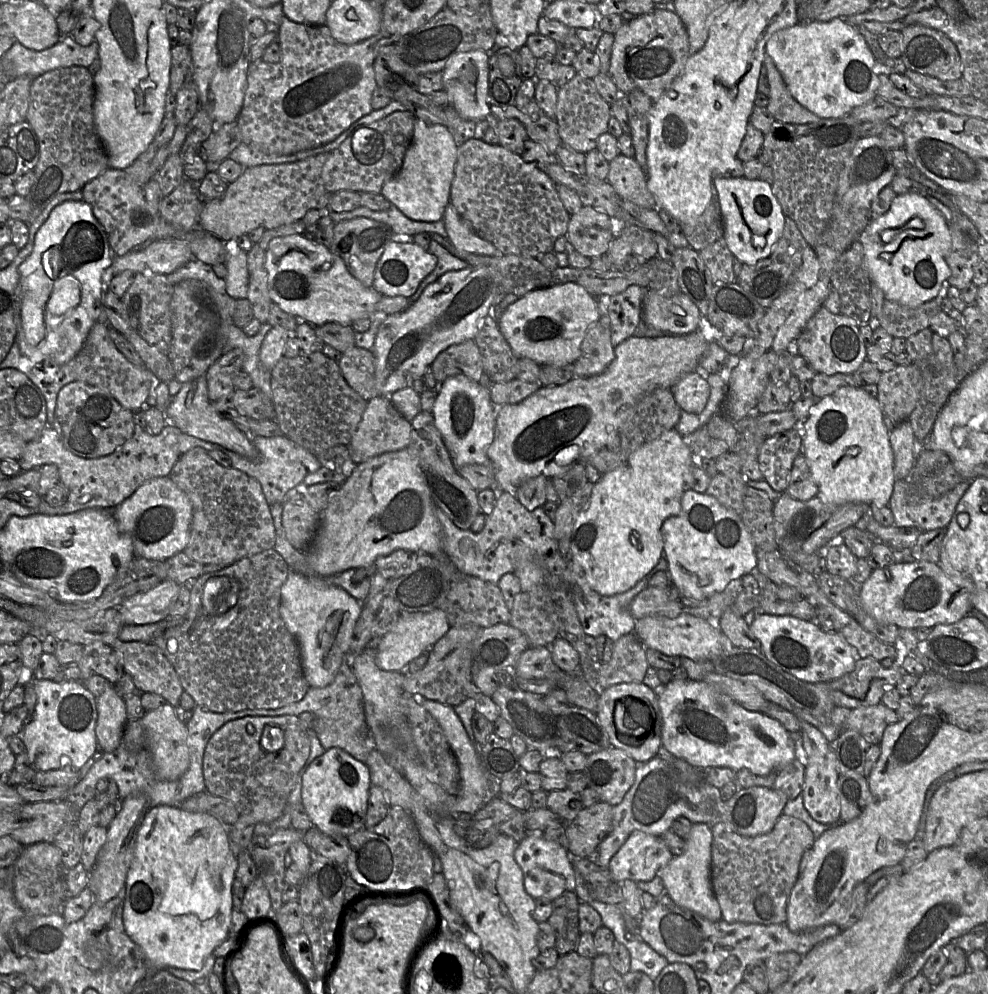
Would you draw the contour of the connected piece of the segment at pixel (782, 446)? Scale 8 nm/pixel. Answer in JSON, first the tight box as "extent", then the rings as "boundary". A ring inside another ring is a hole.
{"extent":[758,430,802,492],"boundary":[[[787,430],[767,437],[758,454],[764,480],[777,492],[785,492],[795,458],[802,453],[798,430]]]}

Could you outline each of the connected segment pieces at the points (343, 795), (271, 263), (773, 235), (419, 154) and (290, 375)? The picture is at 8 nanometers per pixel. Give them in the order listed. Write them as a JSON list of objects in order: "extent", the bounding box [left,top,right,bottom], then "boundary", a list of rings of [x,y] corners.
[{"extent":[302,747,371,837],"boundary":[[[334,747],[313,760],[302,778],[302,804],[314,827],[325,834],[348,837],[364,828],[371,787],[370,770],[344,750]]]},{"extent":[265,234,383,327],"boundary":[[[305,234],[273,239],[266,250],[265,268],[272,301],[315,327],[329,322],[352,325],[359,319],[371,317],[383,296],[374,287],[366,287],[356,279],[343,259],[329,247]]]},{"extent":[713,177,785,265],"boundary":[[[716,177],[713,185],[720,203],[723,238],[732,254],[741,263],[749,265],[770,256],[785,223],[785,214],[771,185],[760,179],[749,180],[745,177]]]},{"extent":[381,118,458,222],"boundary":[[[416,118],[413,139],[403,164],[395,176],[384,184],[381,193],[413,220],[434,222],[443,219],[450,203],[458,148],[446,126]]]},{"extent":[271,352,368,457],"boundary":[[[323,352],[302,353],[293,358],[284,355],[271,369],[271,388],[274,419],[283,435],[317,457],[323,457],[335,446],[349,445],[368,403],[348,384],[341,372],[339,362]]]}]

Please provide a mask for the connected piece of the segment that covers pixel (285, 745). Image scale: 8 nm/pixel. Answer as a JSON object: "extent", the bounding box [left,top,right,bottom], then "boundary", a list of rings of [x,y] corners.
{"extent":[203,716,309,824],"boundary":[[[248,716],[228,721],[212,735],[205,748],[203,773],[206,791],[230,800],[241,815],[252,817],[256,824],[273,822],[283,814],[309,753],[308,730],[298,716]]]}

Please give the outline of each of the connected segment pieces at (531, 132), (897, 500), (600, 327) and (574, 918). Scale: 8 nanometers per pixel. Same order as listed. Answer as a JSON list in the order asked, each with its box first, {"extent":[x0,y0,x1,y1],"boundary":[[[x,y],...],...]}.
[{"extent":[491,100,561,155],"boundary":[[[532,100],[524,107],[516,105],[499,107],[491,106],[491,121],[517,119],[525,127],[528,138],[543,145],[552,155],[556,154],[561,145],[558,124],[555,119],[548,117],[537,102]]]},{"extent":[888,476,971,531],"boundary":[[[909,476],[895,480],[888,505],[894,516],[894,525],[915,527],[921,531],[947,527],[971,482],[965,480],[940,497],[925,497],[910,486]]]},{"extent":[573,313,615,377],"boundary":[[[600,313],[599,319],[588,327],[581,345],[581,355],[573,363],[574,377],[592,377],[607,369],[615,357],[615,347],[611,344],[610,327],[610,318],[606,313]]]},{"extent":[548,889,581,955],"boundary":[[[569,889],[553,900],[552,914],[548,919],[555,934],[555,949],[559,955],[576,951],[581,932],[579,930],[580,900],[574,890]]]}]

